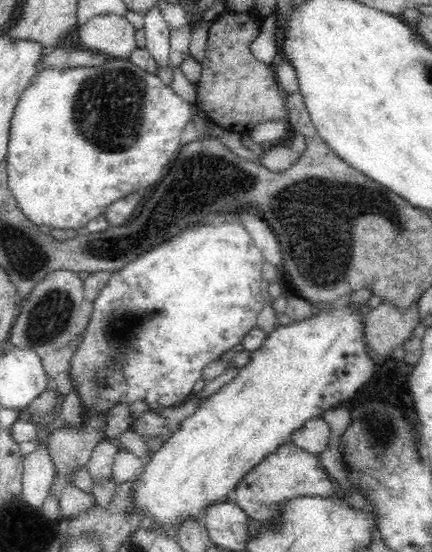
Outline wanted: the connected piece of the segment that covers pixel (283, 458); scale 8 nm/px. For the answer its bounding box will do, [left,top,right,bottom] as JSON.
[228,441,334,525]

